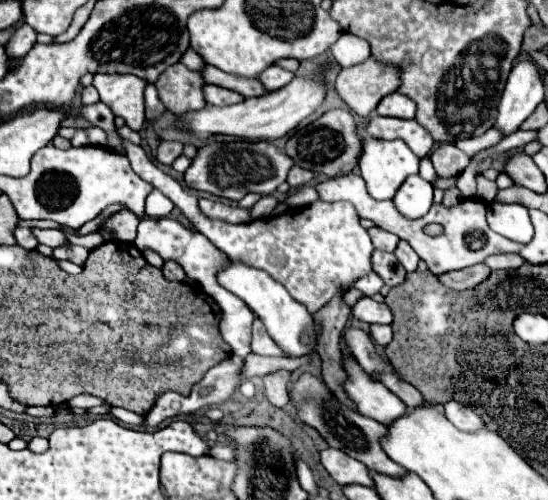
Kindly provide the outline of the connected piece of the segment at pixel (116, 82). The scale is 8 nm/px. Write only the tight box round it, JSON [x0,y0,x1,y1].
[93,74,145,130]

